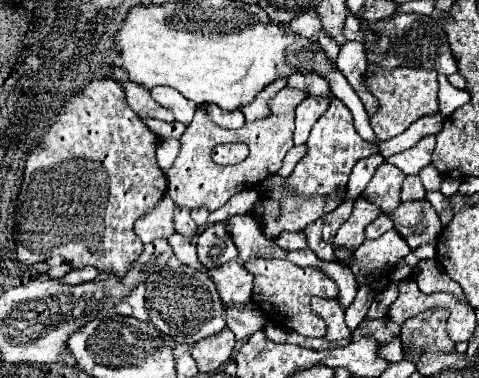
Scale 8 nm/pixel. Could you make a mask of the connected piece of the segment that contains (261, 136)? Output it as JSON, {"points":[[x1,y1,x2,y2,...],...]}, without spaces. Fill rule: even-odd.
{"points":[[282,88,274,98,270,98,268,108,270,114,256,122,244,122,238,130,226,130,214,124,208,118,206,106,200,104,194,120,184,130,180,142,182,148,174,160,174,166,168,170,168,190,166,194,178,204,186,208,200,208,206,206,210,212,218,210,232,198,236,192,242,192,246,188,254,188,268,176,276,174,282,166,282,158,286,152,294,146,292,132,294,132,294,110,296,106,306,98,306,92,300,92,296,88],[221,143,244,143,250,148,250,154,244,162,236,166,218,166,212,162,211,152,214,146]]}

